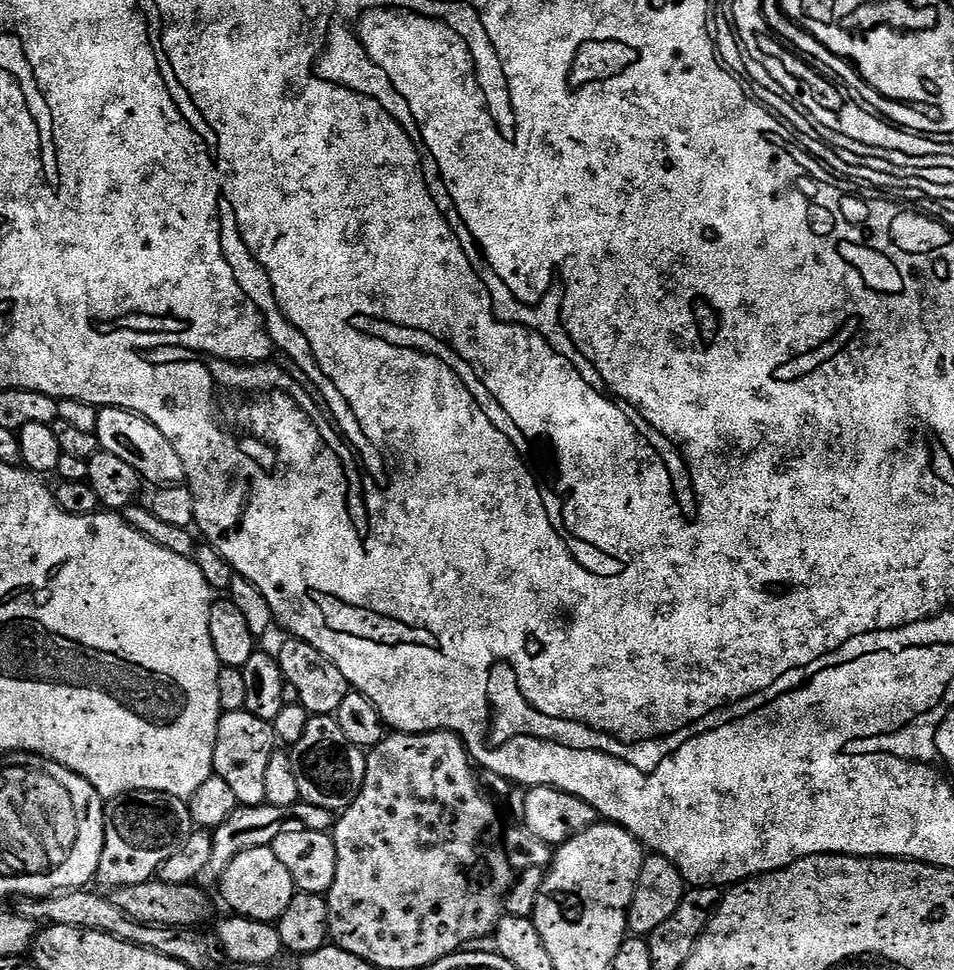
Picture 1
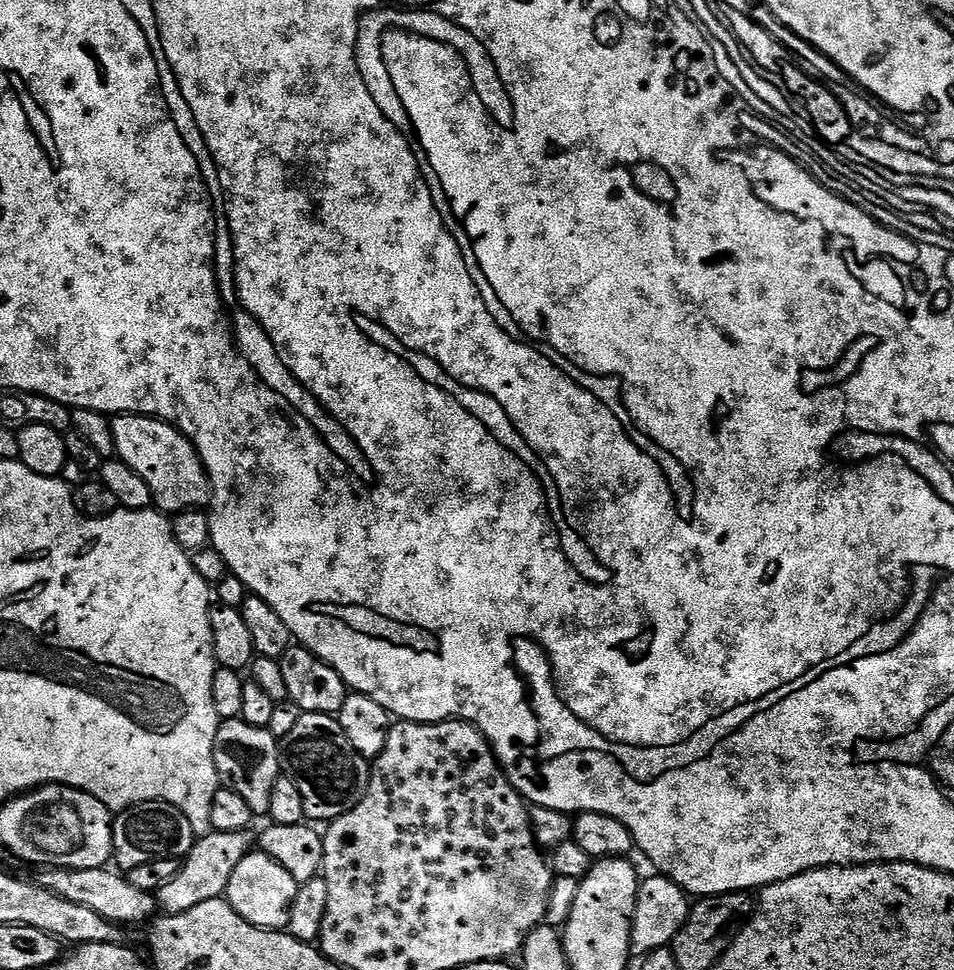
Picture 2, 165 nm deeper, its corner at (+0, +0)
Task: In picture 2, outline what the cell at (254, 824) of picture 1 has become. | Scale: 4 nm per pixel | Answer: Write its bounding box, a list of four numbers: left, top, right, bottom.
[154,832,254,916]

